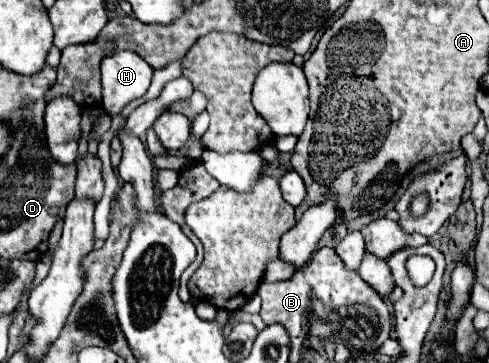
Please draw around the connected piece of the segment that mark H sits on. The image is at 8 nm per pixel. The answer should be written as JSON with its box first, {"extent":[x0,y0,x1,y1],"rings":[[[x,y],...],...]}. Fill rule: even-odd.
{"extent":[102,52,152,116],"rings":[[[118,52],[102,60],[102,106],[116,116],[128,102],[146,94],[152,68],[134,52]]]}

